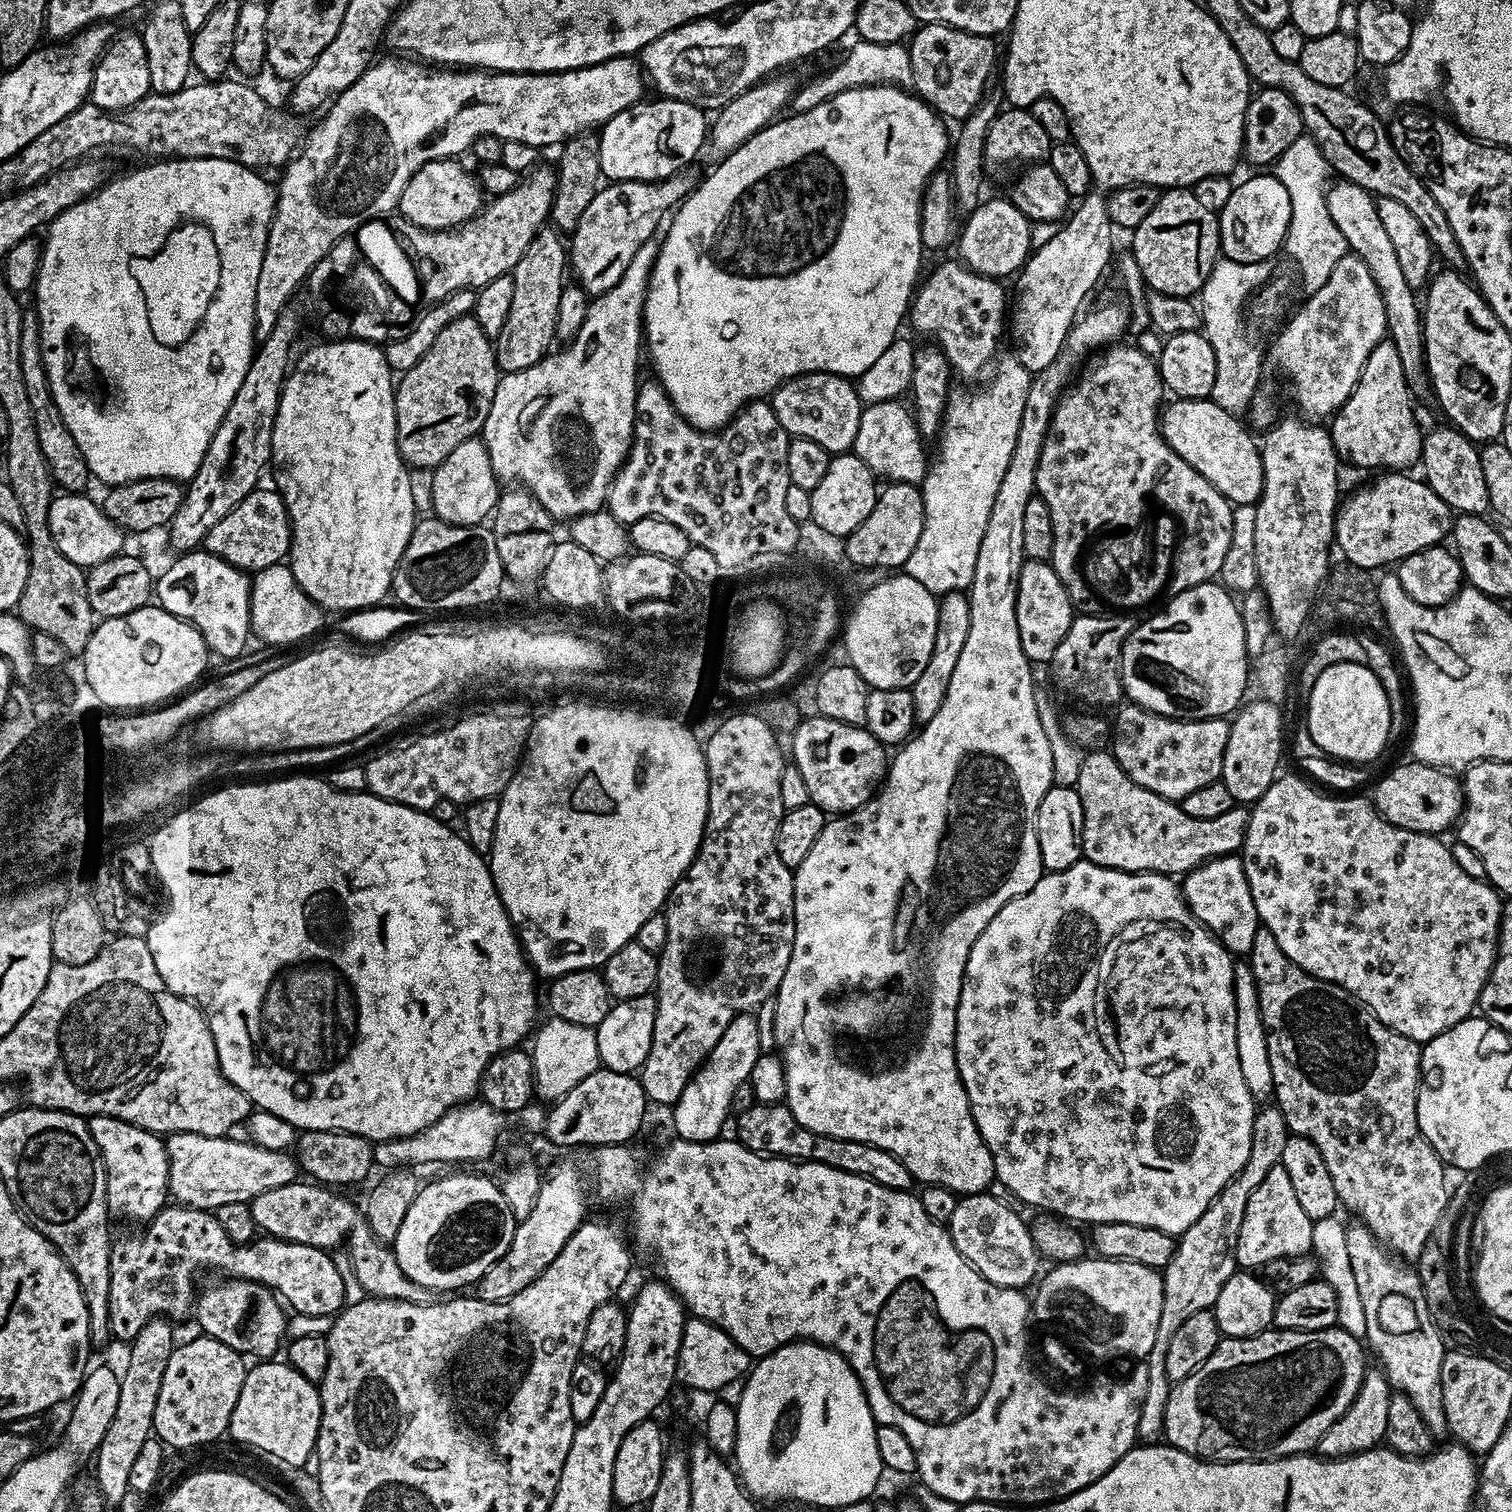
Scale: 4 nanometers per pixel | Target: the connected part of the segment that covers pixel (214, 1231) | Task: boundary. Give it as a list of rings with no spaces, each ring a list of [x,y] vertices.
[[[165,1206],[152,1220],[147,1221],[145,1230],[141,1236],[124,1236],[121,1240],[117,1239],[112,1245],[112,1253],[110,1254],[110,1326],[112,1327],[112,1336],[115,1339],[130,1342],[142,1330],[142,1326],[146,1326],[146,1322],[150,1322],[155,1316],[163,1316],[173,1322],[179,1322],[184,1315],[189,1315],[190,1305],[194,1300],[194,1291],[192,1292],[192,1279],[196,1276],[199,1268],[217,1268],[218,1271],[224,1272],[225,1277],[235,1278],[237,1280],[253,1280],[256,1284],[263,1284],[265,1288],[272,1289],[273,1292],[279,1294],[286,1301],[287,1307],[292,1308],[296,1312],[301,1312],[304,1316],[328,1316],[332,1318],[337,1315],[345,1307],[344,1300],[344,1276],[340,1273],[340,1268],[331,1260],[329,1253],[322,1248],[314,1246],[306,1246],[305,1244],[296,1244],[293,1240],[277,1240],[275,1236],[267,1234],[261,1235],[259,1238],[253,1239],[248,1244],[233,1244],[231,1238],[226,1234],[226,1230],[220,1224],[220,1221],[211,1211],[202,1208],[186,1208],[183,1206]]]

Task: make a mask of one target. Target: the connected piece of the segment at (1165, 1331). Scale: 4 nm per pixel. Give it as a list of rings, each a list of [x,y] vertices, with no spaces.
[[[1275,1106],[1261,1107],[1254,1118],[1254,1130],[1250,1138],[1250,1158],[1246,1158],[1246,1166],[1235,1178],[1225,1186],[1210,1202],[1206,1214],[1190,1226],[1176,1240],[1176,1249],[1172,1251],[1170,1262],[1162,1269],[1164,1278],[1164,1297],[1162,1298],[1162,1314],[1158,1318],[1158,1334],[1154,1334],[1154,1346],[1150,1346],[1148,1355],[1143,1361],[1148,1371],[1146,1378],[1146,1394],[1138,1414],[1137,1441],[1141,1445],[1158,1444],[1164,1440],[1164,1415],[1166,1402],[1174,1387],[1173,1381],[1166,1374],[1166,1353],[1170,1347],[1170,1338],[1178,1331],[1178,1326],[1190,1318],[1190,1314],[1211,1309],[1216,1303],[1218,1294],[1222,1294],[1222,1286],[1226,1286],[1229,1278],[1238,1271],[1236,1263],[1236,1247],[1238,1234],[1242,1234],[1242,1218],[1246,1218],[1246,1206],[1250,1202],[1250,1194],[1258,1190],[1258,1186],[1274,1166],[1280,1164],[1282,1149],[1289,1138],[1286,1118]]]

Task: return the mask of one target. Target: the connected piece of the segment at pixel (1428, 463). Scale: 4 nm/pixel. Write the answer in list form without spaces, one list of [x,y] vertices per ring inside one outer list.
[[[1451,426],[1436,428],[1424,436],[1424,448],[1420,452],[1420,460],[1424,464],[1423,479],[1432,487],[1434,494],[1446,502],[1453,513],[1466,516],[1479,516],[1489,511],[1485,475],[1482,474],[1480,448],[1473,441],[1466,439],[1459,430]]]

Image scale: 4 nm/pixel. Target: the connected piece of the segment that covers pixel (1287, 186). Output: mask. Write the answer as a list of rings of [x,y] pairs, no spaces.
[[[1305,134],[1290,142],[1290,147],[1276,159],[1274,171],[1275,183],[1283,188],[1286,194],[1290,194],[1292,211],[1283,251],[1288,252],[1290,259],[1296,260],[1296,268],[1300,271],[1305,293],[1311,294],[1318,290],[1318,286],[1326,283],[1326,278],[1330,278],[1329,271],[1334,270],[1334,266],[1338,266],[1338,262],[1350,252],[1346,238],[1342,238],[1342,230],[1334,226],[1326,210],[1324,194],[1330,183],[1328,159],[1311,136]]]

